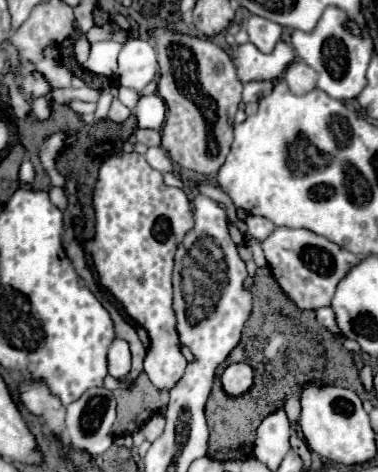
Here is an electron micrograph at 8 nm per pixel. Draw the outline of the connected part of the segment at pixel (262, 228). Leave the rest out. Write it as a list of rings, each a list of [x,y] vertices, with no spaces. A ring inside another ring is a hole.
[[[247,216],[245,224],[247,224],[247,232],[253,234],[257,240],[267,238],[275,230],[275,224],[269,222],[267,218],[261,218],[261,216]]]

